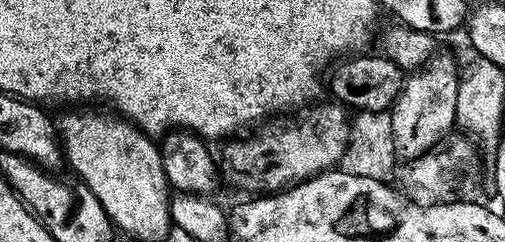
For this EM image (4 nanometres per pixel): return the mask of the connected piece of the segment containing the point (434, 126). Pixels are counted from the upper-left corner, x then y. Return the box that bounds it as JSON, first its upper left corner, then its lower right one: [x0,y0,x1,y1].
[390,54,460,161]

